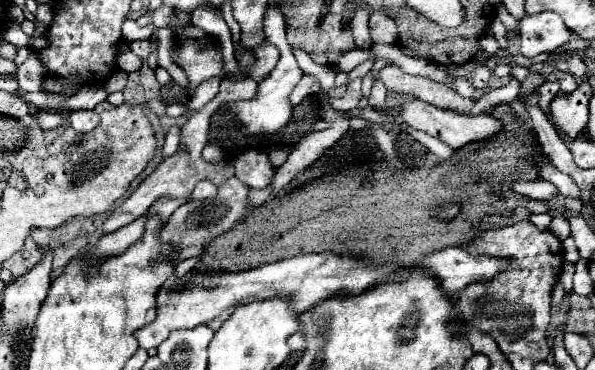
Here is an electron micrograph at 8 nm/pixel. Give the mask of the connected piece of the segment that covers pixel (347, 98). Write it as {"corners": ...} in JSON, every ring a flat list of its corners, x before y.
{"corners":[[357,78,347,85,347,93,343,98,330,99,330,104,336,110,352,110,357,108,362,98,362,78]]}

